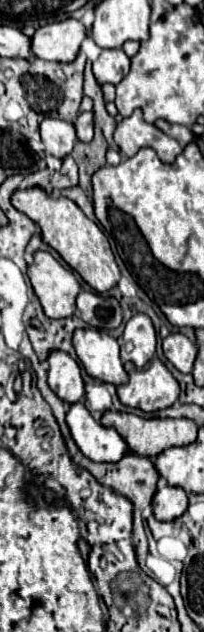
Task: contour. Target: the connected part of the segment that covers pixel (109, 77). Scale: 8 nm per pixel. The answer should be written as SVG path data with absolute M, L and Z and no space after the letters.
M103 49L93 61L93 75L97 83L117 85L129 73L129 57L123 49Z

